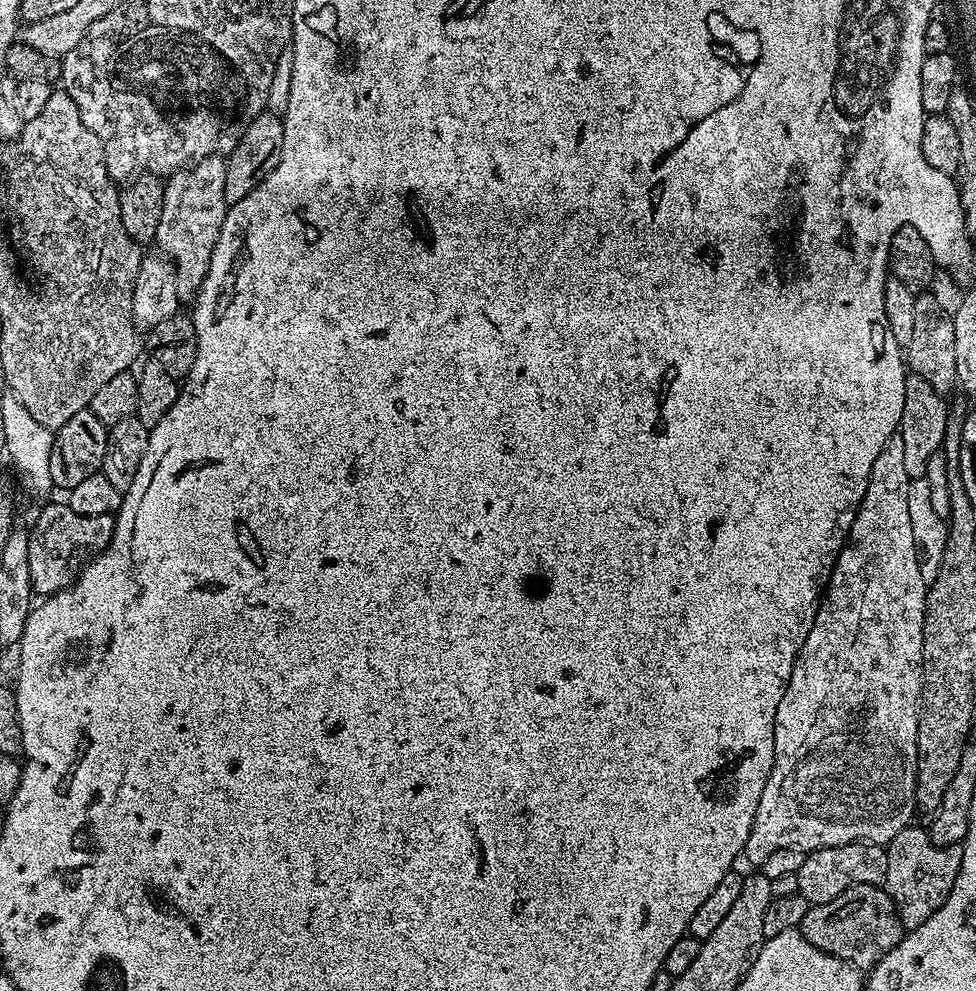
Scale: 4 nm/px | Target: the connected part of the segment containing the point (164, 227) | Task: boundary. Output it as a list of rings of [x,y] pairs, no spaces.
[[[216,154],[173,172],[164,184],[162,218],[158,218],[154,244],[172,262],[181,302],[195,301],[206,278],[206,270],[210,268],[210,254],[214,254],[222,222],[230,207],[224,197],[225,190],[226,163]]]

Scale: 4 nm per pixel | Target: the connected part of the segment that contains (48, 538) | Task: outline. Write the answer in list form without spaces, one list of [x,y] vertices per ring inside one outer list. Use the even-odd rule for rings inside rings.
[[[67,502],[46,505],[37,514],[28,532],[33,593],[37,597],[47,598],[69,588],[86,565],[106,550],[115,525],[115,516],[98,514],[98,518],[86,518],[84,514],[74,514]]]

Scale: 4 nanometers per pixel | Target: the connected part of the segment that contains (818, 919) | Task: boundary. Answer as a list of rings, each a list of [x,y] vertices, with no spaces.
[[[875,884],[850,886],[850,890],[830,902],[811,905],[802,925],[802,934],[815,948],[861,970],[872,969],[882,957],[890,954],[905,931],[894,902],[883,887]]]

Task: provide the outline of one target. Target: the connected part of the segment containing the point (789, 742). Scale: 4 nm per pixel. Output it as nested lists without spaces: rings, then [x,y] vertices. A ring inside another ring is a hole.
[[[897,434],[882,446],[882,452],[874,462],[874,470],[870,470],[870,482],[866,486],[866,494],[856,511],[844,548],[838,554],[832,576],[828,579],[828,587],[820,601],[820,609],[816,615],[814,626],[810,626],[810,634],[806,634],[806,642],[802,642],[802,650],[794,662],[794,670],[790,674],[790,682],[786,686],[786,694],[782,694],[782,702],[778,702],[778,710],[774,718],[774,766],[770,770],[770,778],[766,782],[766,790],[762,790],[762,798],[758,798],[758,810],[754,814],[754,826],[750,826],[750,838],[746,838],[743,855],[748,856],[752,866],[758,866],[774,854],[774,850],[800,848],[805,852],[816,852],[819,848],[842,846],[867,842],[887,846],[898,830],[909,827],[913,823],[912,815],[917,815],[916,806],[916,767],[918,766],[918,718],[920,717],[920,688],[924,685],[924,611],[929,585],[922,578],[920,559],[914,546],[914,530],[910,526],[910,486],[912,480],[906,474],[906,465],[902,463],[904,447],[902,438]]]

